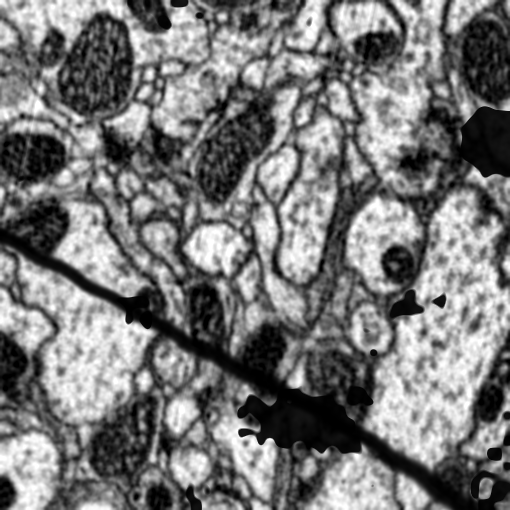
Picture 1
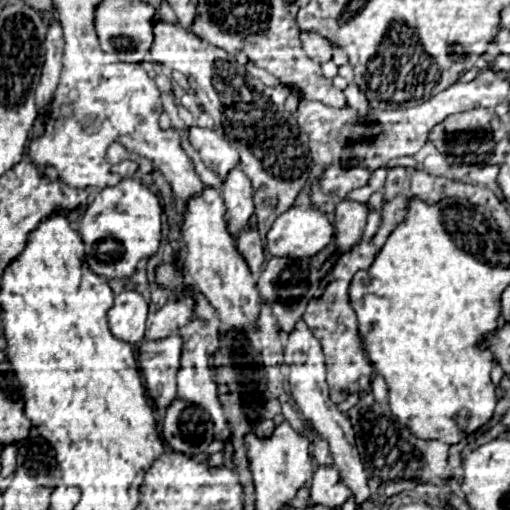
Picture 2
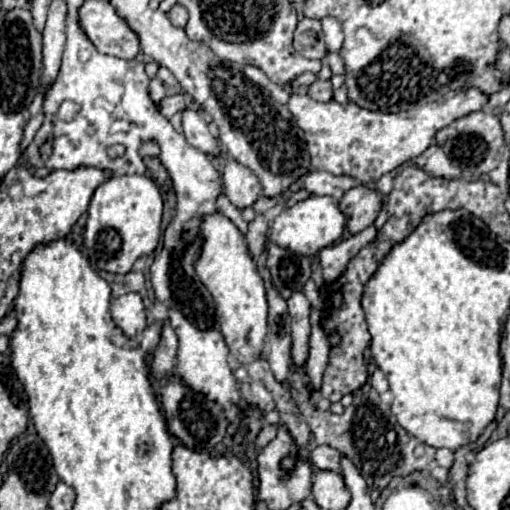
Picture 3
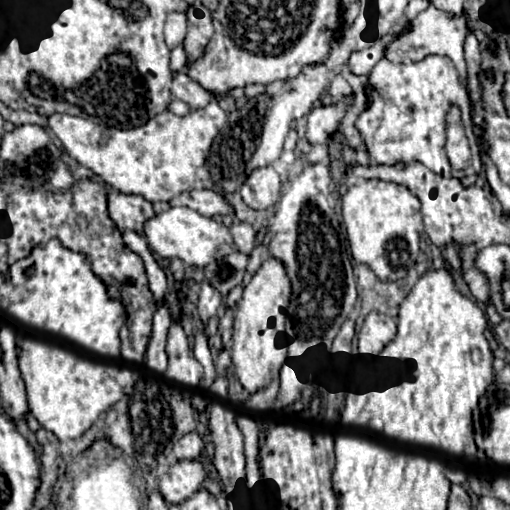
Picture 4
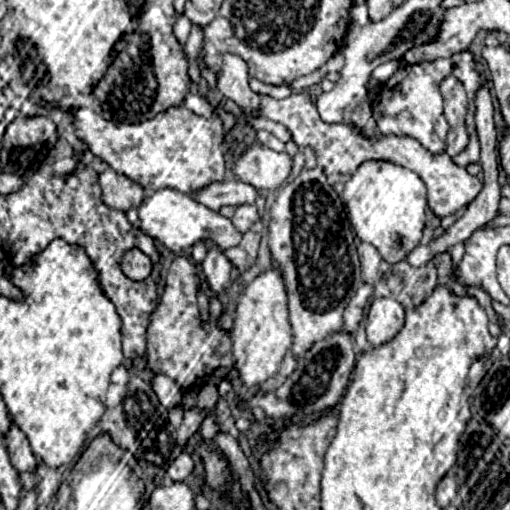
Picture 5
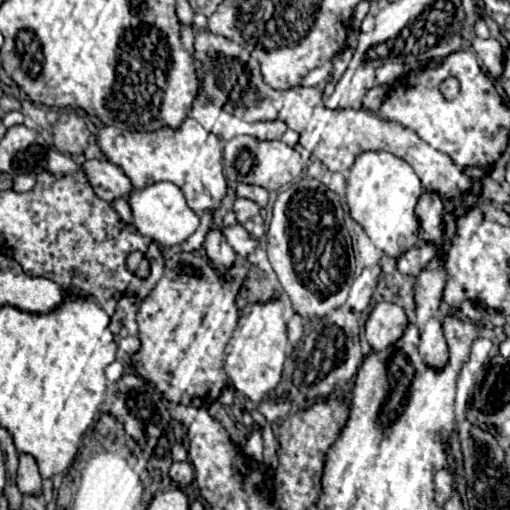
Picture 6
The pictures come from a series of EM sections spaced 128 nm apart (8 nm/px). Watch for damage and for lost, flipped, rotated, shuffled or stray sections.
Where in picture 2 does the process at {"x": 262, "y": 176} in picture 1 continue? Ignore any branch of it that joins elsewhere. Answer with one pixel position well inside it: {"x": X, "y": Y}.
{"x": 215, "y": 154}

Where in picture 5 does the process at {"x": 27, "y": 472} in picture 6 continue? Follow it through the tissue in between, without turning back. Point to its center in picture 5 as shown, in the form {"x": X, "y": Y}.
{"x": 21, "y": 457}

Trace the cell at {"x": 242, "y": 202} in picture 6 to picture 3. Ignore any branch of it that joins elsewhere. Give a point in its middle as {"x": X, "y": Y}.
{"x": 257, "y": 231}

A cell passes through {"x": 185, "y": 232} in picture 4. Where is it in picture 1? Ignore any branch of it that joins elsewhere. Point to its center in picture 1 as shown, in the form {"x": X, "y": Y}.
{"x": 214, "y": 249}

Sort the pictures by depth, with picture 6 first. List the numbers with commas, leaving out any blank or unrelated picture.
6, 5, 4, 3, 2, 1

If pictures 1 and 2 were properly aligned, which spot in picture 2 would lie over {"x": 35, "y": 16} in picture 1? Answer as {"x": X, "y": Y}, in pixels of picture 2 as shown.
{"x": 467, "y": 6}

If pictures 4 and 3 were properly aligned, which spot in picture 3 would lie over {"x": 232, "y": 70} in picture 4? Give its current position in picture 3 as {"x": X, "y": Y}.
{"x": 274, "y": 61}

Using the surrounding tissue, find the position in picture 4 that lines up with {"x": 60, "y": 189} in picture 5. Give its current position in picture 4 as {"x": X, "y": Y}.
{"x": 56, "y": 202}

